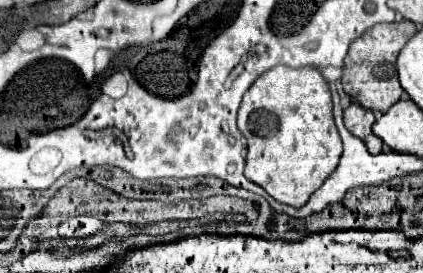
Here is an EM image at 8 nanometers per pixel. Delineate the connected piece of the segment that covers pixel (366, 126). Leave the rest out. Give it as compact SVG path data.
M352 103L348 109L344 109L344 125L346 129L360 137L370 153L382 151L382 139L372 133L372 123L376 121L374 113L370 109L364 109L360 103Z

